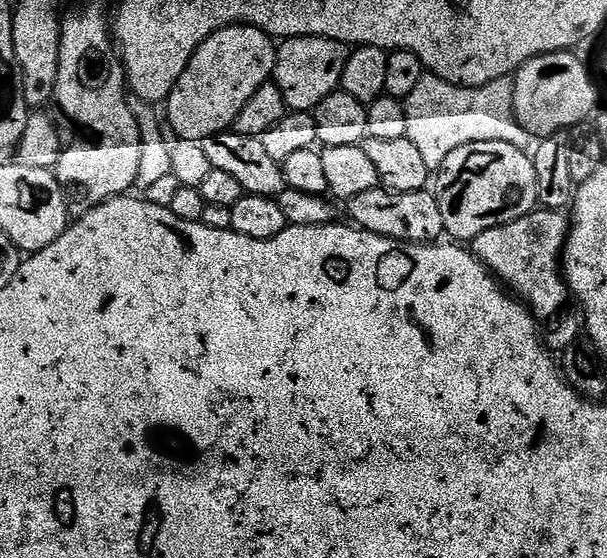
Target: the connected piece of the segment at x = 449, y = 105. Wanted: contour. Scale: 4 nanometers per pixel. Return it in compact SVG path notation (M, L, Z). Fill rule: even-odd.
M426 73L423 80L415 87L415 92L404 99L407 112L407 138L411 144L416 144L431 172L440 170L443 160L455 152L455 148L463 148L463 144L475 144L476 142L502 142L503 144L515 144L524 154L532 155L537 149L537 139L527 128L519 124L517 115L513 112L513 78L500 78L486 86L453 86L434 74Z

